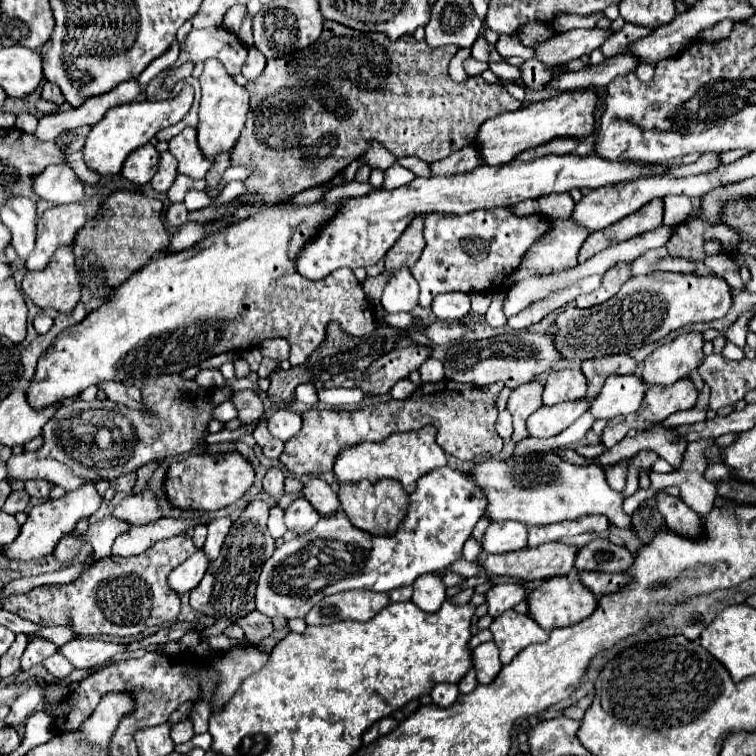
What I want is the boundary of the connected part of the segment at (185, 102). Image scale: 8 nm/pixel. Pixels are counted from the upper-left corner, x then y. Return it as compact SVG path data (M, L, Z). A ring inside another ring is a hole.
M187 83L183 85L179 97L173 97L171 101L133 101L109 109L105 117L89 131L87 143L83 147L85 163L103 177L121 173L127 155L149 143L157 135L157 131L179 123L185 117L185 113L191 109L191 103L193 103L193 87Z

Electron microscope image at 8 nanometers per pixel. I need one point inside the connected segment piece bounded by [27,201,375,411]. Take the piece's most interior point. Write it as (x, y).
(238, 288)

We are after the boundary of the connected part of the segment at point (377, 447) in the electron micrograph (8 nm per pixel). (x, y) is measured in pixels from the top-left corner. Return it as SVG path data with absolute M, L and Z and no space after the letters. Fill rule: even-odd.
M423 427L419 431L407 431L407 433L393 433L381 443L359 443L349 449L341 449L341 453L335 459L333 473L337 483L359 483L367 479L369 483L377 483L383 477L397 479L403 483L407 493L413 493L415 483L419 477L425 473L445 467L447 465L447 455L445 451L435 443L437 429L435 427Z

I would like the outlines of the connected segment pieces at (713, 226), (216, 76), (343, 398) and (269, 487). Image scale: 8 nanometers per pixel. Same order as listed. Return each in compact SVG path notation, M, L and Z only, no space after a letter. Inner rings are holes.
M695 217L695 219L687 219L685 223L673 229L667 241L667 249L671 257L683 257L693 261L695 265L701 265L705 259L703 243L709 239L719 241L723 247L723 253L727 255L733 255L741 243L739 233L727 223L707 223Z
M217 59L205 61L205 69L199 75L201 83L201 105L199 105L199 125L197 125L197 141L201 151L211 157L221 151L231 151L239 139L241 129L245 127L247 111L249 111L249 93L245 87L237 85L233 77L225 71L225 67Z
M321 389L317 391L317 397L321 403L327 405L345 405L345 403L359 403L365 393L361 389Z
M271 467L267 471L267 475L263 477L263 489L267 495L271 497L279 497L283 495L283 471L279 467Z

